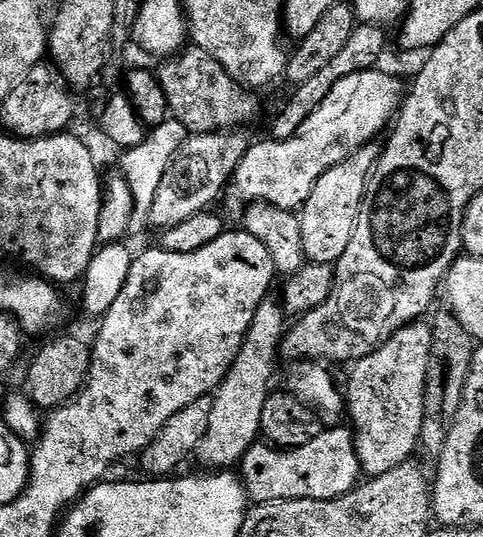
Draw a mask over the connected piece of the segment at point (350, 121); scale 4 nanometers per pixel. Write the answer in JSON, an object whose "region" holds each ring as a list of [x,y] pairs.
{"region":[[[377,69],[350,73],[350,77],[342,77],[342,81],[338,81],[338,85],[334,85],[334,89],[326,93],[326,101],[322,101],[322,105],[318,105],[318,109],[314,109],[314,113],[310,113],[306,121],[302,121],[294,137],[289,139],[268,137],[265,138],[265,143],[256,141],[251,144],[235,172],[234,186],[236,185],[237,197],[244,199],[245,204],[269,203],[287,211],[296,211],[303,207],[314,185],[318,185],[318,177],[322,177],[326,169],[334,169],[334,165],[346,161],[346,157],[350,157],[367,143],[379,140],[381,138],[379,135],[383,136],[389,130],[404,102],[405,94],[406,83],[403,78],[391,76]]]}

